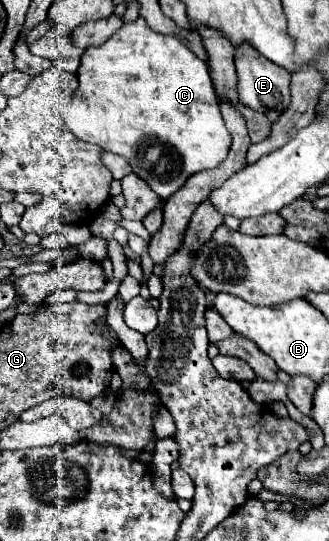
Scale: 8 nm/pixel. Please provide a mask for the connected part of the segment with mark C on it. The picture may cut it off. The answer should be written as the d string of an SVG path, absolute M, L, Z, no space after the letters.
M144 17L124 23L122 29L100 47L88 47L82 55L78 81L80 85L70 90L74 95L66 107L68 129L86 143L96 143L110 153L126 157L134 173L162 199L174 195L190 175L218 167L226 159L232 135L220 115L218 97L206 63L176 37L166 37L146 27Z

